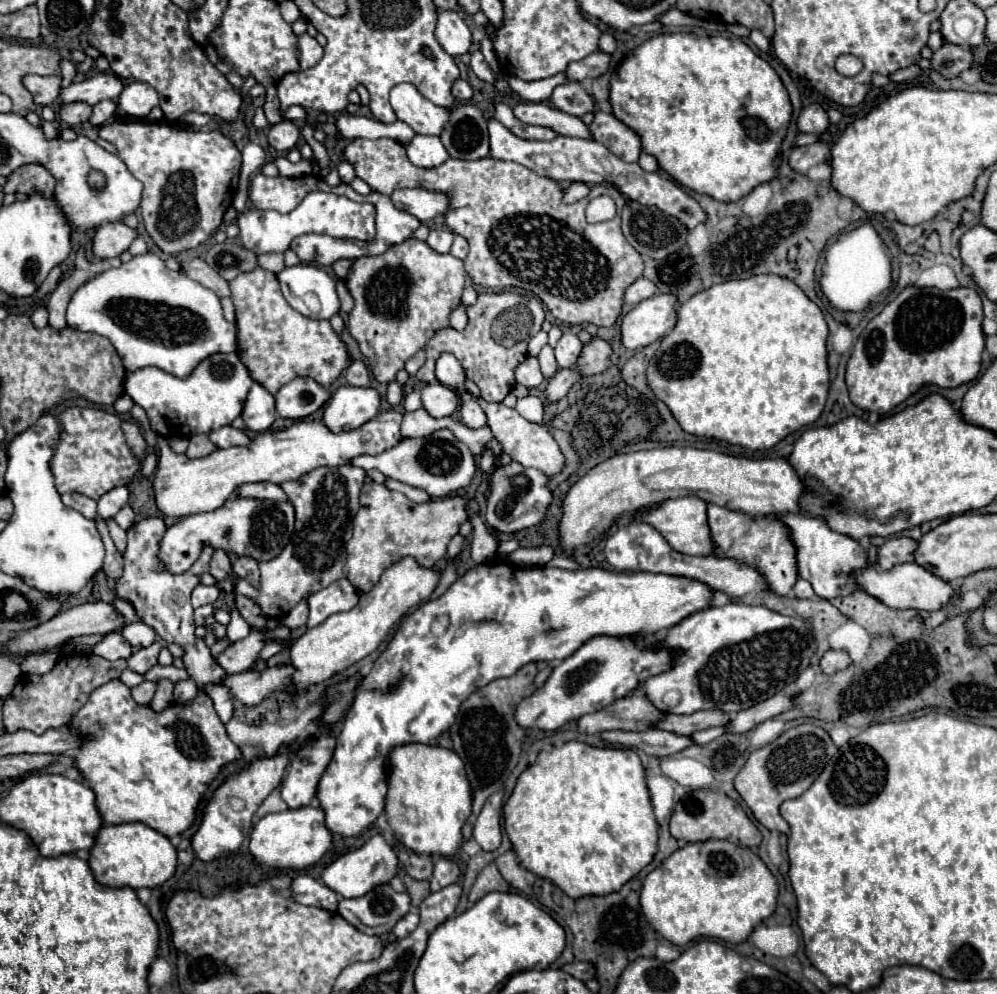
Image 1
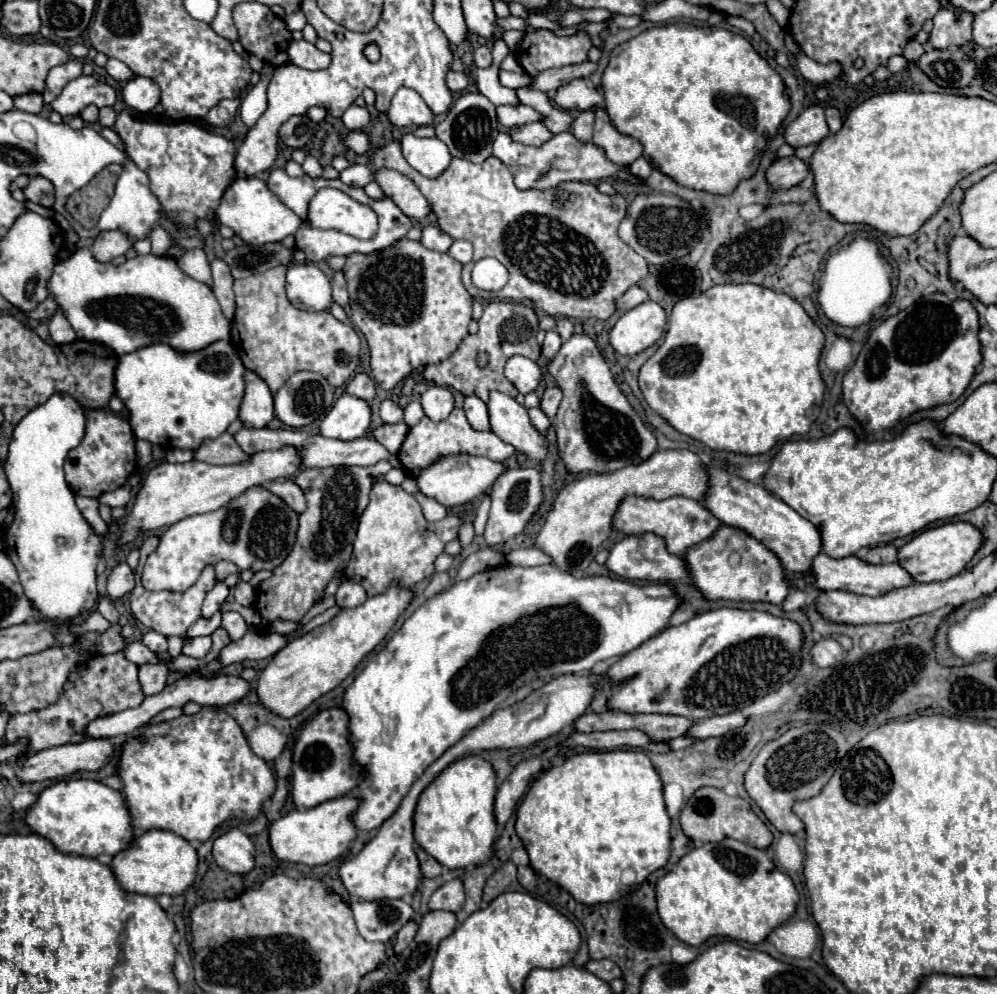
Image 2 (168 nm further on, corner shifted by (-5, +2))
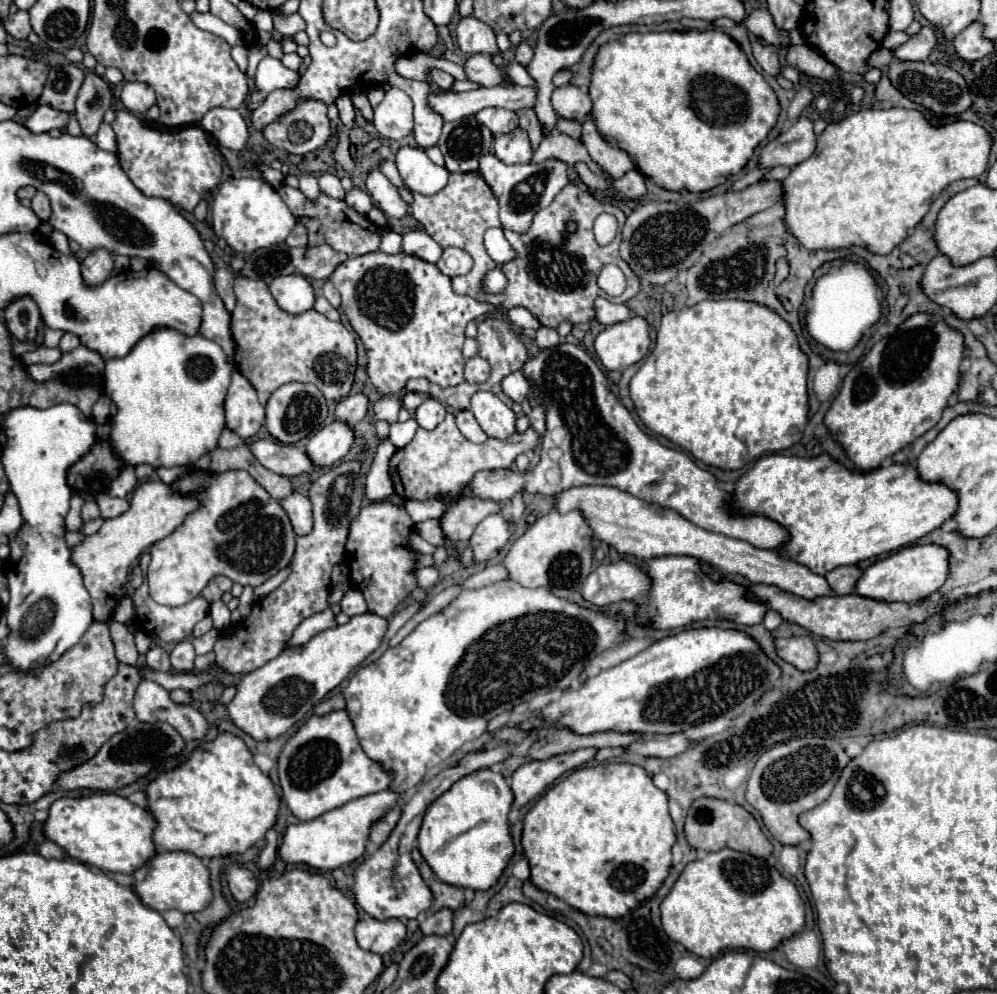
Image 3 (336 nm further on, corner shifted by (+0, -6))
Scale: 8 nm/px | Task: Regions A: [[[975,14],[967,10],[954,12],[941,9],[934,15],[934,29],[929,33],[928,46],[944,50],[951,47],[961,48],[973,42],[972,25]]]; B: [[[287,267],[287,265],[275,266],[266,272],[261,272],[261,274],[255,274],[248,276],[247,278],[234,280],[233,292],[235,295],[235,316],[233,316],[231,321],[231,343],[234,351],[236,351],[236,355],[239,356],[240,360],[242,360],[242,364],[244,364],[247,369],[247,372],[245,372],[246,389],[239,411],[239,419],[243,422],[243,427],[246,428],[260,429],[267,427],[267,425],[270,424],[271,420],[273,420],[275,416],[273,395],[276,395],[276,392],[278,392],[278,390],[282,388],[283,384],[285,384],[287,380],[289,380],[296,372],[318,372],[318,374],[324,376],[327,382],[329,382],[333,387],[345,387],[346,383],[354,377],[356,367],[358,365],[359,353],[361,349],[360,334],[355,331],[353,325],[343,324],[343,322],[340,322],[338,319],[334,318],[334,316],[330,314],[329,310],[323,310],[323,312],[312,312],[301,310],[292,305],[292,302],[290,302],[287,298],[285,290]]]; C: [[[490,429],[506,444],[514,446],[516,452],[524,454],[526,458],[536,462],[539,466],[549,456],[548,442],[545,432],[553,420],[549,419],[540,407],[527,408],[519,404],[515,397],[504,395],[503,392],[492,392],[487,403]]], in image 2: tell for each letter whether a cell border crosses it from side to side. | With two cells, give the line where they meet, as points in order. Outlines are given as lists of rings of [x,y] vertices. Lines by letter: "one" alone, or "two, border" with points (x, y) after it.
A: one
B: two, border (247, 370), (253, 371), (273, 394)
C: two, border (527, 409), (530, 422), (540, 432), (544, 433)

